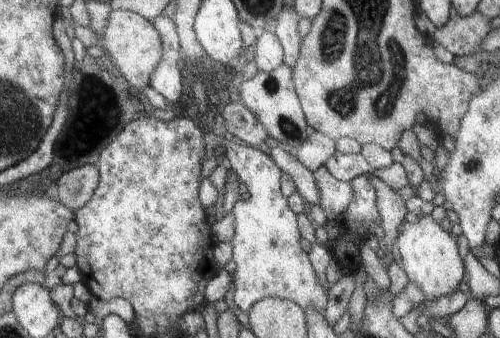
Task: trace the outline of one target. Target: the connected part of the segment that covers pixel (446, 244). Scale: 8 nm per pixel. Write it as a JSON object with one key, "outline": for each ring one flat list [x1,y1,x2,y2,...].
{"outline":[[421,215,411,218,400,226,401,233,396,238,397,247,403,262,402,269,411,282,416,282,426,297,438,299,447,293,457,291,463,280,466,269,459,255,456,238,443,231,431,215]]}

